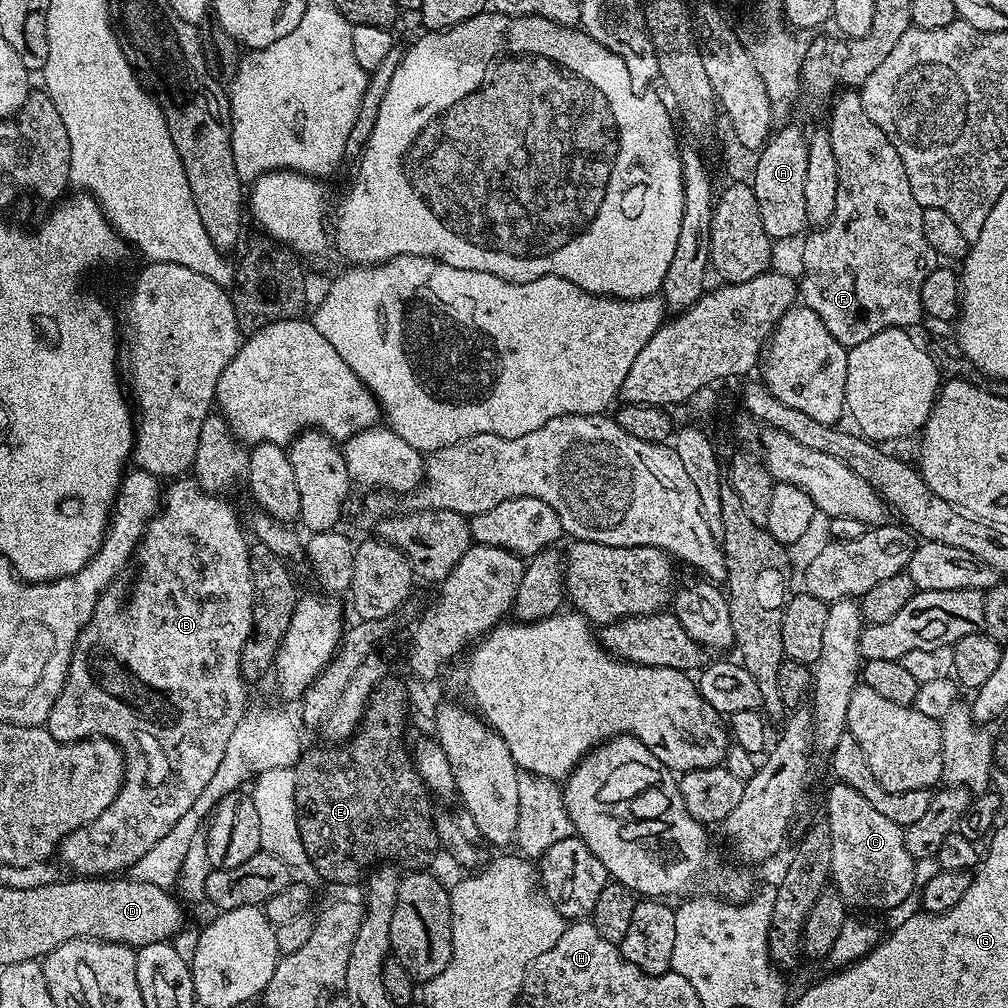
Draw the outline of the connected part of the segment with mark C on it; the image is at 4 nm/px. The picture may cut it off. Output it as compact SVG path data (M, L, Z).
M836 782L828 792L828 816L826 823L830 826L830 858L832 859L831 883L839 892L845 905L852 908L896 908L917 887L917 861L906 850L904 829L890 822L879 810L874 810L858 790L850 790L850 786Z

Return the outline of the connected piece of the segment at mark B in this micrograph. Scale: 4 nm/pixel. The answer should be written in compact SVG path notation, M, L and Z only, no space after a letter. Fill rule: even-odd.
M176 478L167 485L162 496L162 507L156 513L156 517L144 530L144 536L140 540L140 545L136 547L136 554L132 557L126 571L117 576L112 581L111 586L98 598L98 606L90 618L90 622L85 628L80 629L80 637L76 643L76 649L72 652L72 661L68 667L68 681L62 686L58 698L48 715L46 725L48 733L58 742L72 744L75 740L89 740L91 736L104 736L112 740L124 756L124 781L120 787L120 793L86 826L74 830L64 840L61 840L58 849L59 863L69 868L69 873L80 878L102 878L111 874L120 874L123 870L131 869L132 865L138 863L194 806L198 794L206 790L210 783L210 778L218 770L218 765L222 762L222 754L226 754L226 746L230 742L230 734L234 734L234 726L243 718L248 704L249 685L244 679L240 663L242 662L242 646L246 646L248 637L252 634L252 599L254 598L254 586L250 578L250 558L248 549L250 547L249 537L246 530L240 526L240 520L236 517L236 512L227 504L223 495L215 492L208 492L200 487L192 478Z

